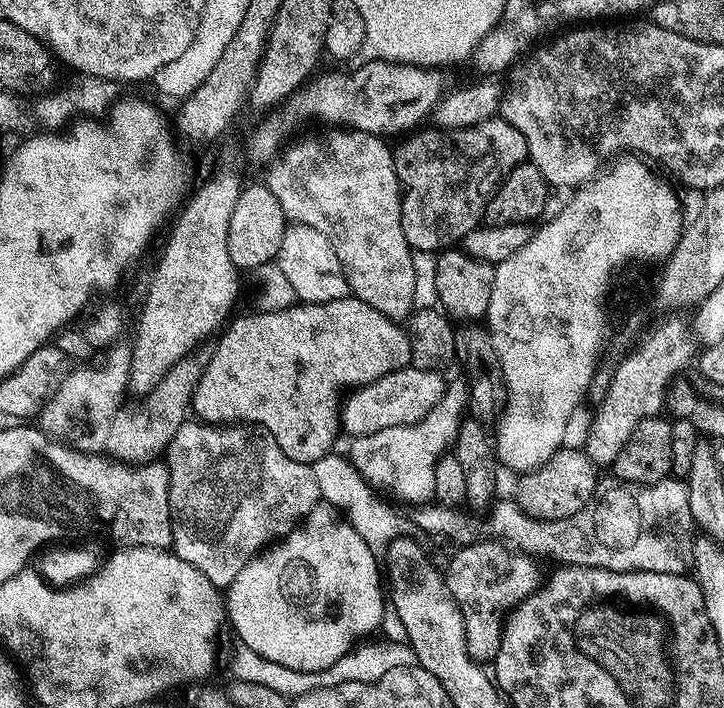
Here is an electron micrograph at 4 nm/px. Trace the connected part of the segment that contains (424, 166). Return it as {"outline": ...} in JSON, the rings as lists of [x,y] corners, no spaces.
{"outline":[[[493,118],[465,128],[445,130],[428,127],[405,135],[399,141],[401,144],[395,145],[392,165],[400,183],[402,234],[406,234],[406,242],[415,251],[436,254],[459,245],[470,230],[480,227],[488,199],[495,194],[497,186],[510,170],[528,160],[528,147],[526,138],[522,138],[522,134],[518,134],[518,130],[503,118]]]}

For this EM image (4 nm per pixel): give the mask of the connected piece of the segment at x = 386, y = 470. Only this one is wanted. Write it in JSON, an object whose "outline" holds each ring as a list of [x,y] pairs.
{"outline":[[[461,380],[453,384],[451,381],[445,387],[444,397],[437,402],[434,410],[430,410],[430,414],[426,414],[426,418],[406,426],[390,426],[374,434],[357,436],[351,441],[351,464],[368,484],[397,492],[402,499],[410,500],[413,505],[427,504],[433,499],[435,464],[453,443],[468,407],[468,384]]]}

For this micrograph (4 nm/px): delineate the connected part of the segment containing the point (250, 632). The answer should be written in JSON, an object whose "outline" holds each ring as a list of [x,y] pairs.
{"outline":[[[325,502],[316,504],[314,510],[310,510],[304,523],[295,528],[291,534],[285,536],[283,540],[265,547],[259,556],[256,556],[246,566],[242,566],[242,570],[238,570],[238,578],[234,578],[234,582],[226,589],[226,620],[227,623],[228,620],[232,623],[232,628],[236,631],[238,638],[237,641],[250,650],[254,650],[254,654],[262,654],[262,658],[266,658],[270,662],[278,662],[281,669],[287,670],[289,673],[294,670],[321,672],[334,666],[334,662],[338,662],[338,658],[342,658],[352,651],[357,641],[361,638],[371,637],[381,627],[385,611],[386,592],[382,587],[382,568],[378,563],[377,553],[370,550],[370,547],[362,540],[361,535],[354,530],[354,526],[344,518],[339,509]]]}

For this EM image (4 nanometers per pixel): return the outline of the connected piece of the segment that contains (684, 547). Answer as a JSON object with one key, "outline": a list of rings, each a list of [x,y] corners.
{"outline":[[[669,476],[654,484],[644,485],[637,500],[640,500],[644,514],[644,532],[636,544],[628,546],[628,558],[616,560],[616,572],[683,575],[691,563],[691,547],[686,532],[693,527],[687,483]]]}

